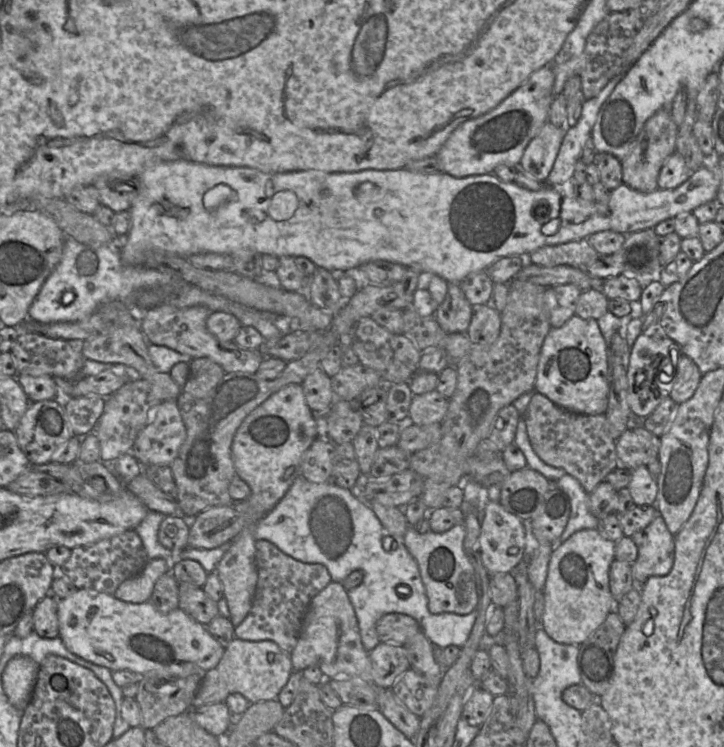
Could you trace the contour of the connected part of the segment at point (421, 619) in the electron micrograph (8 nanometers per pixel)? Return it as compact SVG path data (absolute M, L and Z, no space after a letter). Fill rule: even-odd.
M298 475L284 497L254 525L253 536L256 541L272 542L281 551L296 560L323 564L328 569L332 582L342 583L352 571L361 570L364 574L362 583L348 590L347 593L357 616L363 646L369 652L380 643L376 624L383 615L388 613L402 613L413 617L420 624L422 631L431 643L441 648L449 645L461 648L470 636L477 618L477 608L466 615L449 612L431 613L428 609L428 597L418 564L405 544L399 544L396 549L386 551L383 548L383 538L390 535L370 505L354 496L351 490L339 487L332 481L313 483L303 475ZM399 585L409 586L410 595L399 596L397 594Z

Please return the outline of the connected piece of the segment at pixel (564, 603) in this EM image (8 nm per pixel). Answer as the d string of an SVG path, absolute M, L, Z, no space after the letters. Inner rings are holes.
M583 529L574 533L561 545L553 545L544 587L545 608L542 627L554 641L580 645L600 627L610 612L616 611L616 601L609 585L610 566L616 559L615 543L605 538L598 529Z

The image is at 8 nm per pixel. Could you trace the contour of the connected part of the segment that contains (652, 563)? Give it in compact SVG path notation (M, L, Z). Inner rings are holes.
M656 515L644 529L631 536L638 548L638 557L632 564L632 574L637 585L651 576L667 575L674 563L675 541L664 519Z

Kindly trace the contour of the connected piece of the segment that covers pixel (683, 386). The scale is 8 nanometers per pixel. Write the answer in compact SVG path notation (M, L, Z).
M686 355L677 359L674 385L669 397L676 403L681 404L689 400L697 389L702 373L695 362Z

